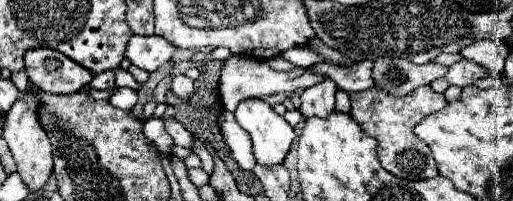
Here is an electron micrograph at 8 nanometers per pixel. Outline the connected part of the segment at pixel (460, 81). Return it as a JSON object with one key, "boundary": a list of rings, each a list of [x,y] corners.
{"boundary":[[[463,57],[459,63],[453,63],[449,67],[449,73],[445,77],[451,85],[467,87],[467,85],[473,85],[473,81],[477,81],[481,77],[489,77],[489,71],[485,67],[481,67],[481,65]]]}

